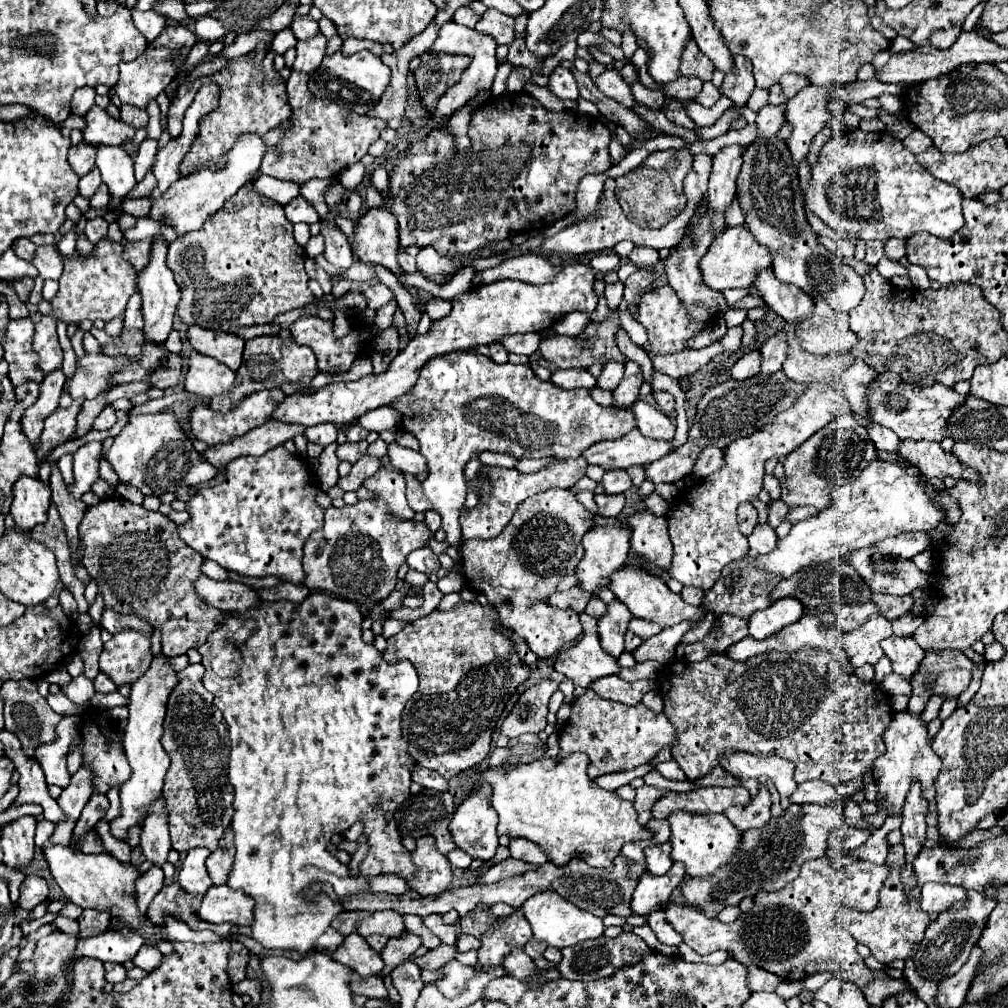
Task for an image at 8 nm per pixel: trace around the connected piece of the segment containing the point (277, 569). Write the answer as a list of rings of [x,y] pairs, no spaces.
[[[283,446],[271,448],[263,456],[241,456],[227,464],[225,480],[221,484],[201,488],[187,500],[189,520],[179,526],[179,536],[203,558],[217,562],[229,572],[251,578],[281,576],[287,582],[303,584],[303,544],[307,536],[323,524],[323,508],[315,504],[315,492],[317,486],[307,464],[299,456],[287,452]]]

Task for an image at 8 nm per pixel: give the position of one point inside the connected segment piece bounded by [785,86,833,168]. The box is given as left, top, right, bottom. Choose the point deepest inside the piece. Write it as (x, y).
(806, 113)

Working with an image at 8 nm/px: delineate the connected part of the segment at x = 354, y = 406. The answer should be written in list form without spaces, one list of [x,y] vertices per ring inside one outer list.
[[[567,264],[563,266],[555,278],[547,284],[527,284],[521,280],[503,280],[487,286],[475,286],[469,292],[455,298],[453,310],[449,316],[435,320],[431,330],[423,336],[415,336],[409,340],[405,350],[397,354],[397,358],[389,364],[389,368],[381,374],[367,374],[357,382],[331,382],[317,390],[311,396],[293,394],[287,396],[275,410],[273,418],[289,424],[315,426],[323,422],[333,424],[349,424],[355,418],[361,418],[365,412],[381,408],[407,394],[417,378],[421,368],[435,356],[471,350],[479,344],[499,342],[505,334],[527,334],[527,332],[543,332],[555,326],[565,314],[571,310],[583,310],[591,314],[597,306],[597,294],[593,290],[595,274],[585,264]]]

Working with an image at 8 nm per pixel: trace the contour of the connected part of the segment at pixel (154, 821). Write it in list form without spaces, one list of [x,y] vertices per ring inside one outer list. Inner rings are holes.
[[[163,798],[155,802],[151,814],[141,824],[141,848],[145,858],[153,866],[163,866],[167,862],[171,844],[167,830],[167,814],[163,814]]]

